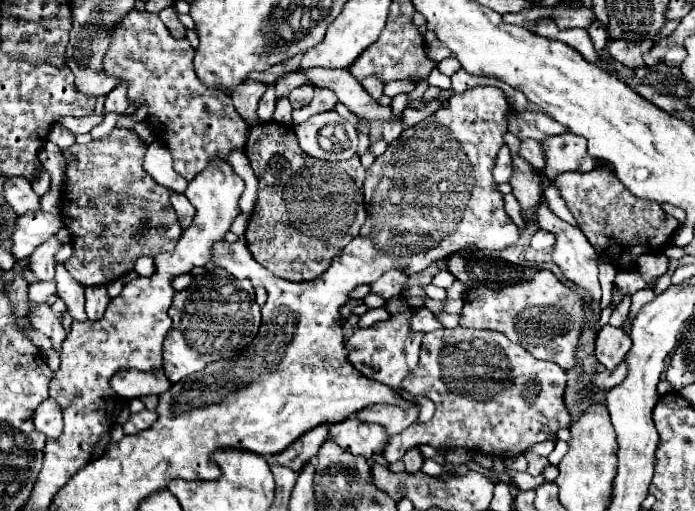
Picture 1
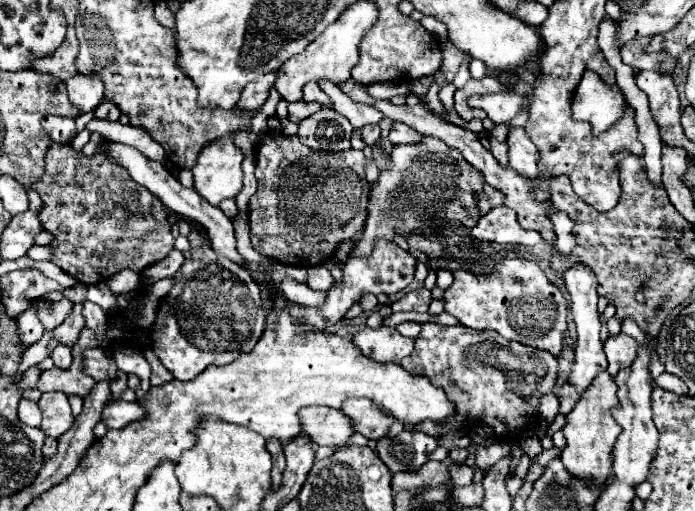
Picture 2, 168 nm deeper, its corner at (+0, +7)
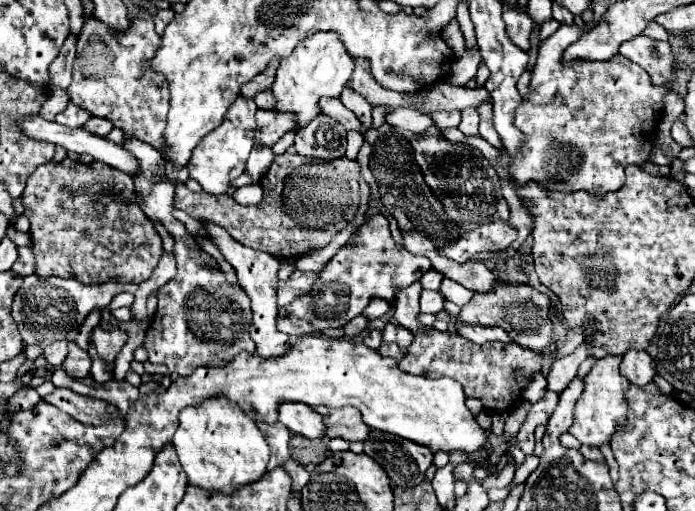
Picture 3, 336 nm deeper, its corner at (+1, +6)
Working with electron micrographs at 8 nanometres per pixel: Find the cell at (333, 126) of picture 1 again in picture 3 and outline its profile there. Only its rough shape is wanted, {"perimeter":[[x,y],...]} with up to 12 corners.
{"perimeter":[[327,115],[295,135],[299,155],[337,159],[345,155],[347,131]]}

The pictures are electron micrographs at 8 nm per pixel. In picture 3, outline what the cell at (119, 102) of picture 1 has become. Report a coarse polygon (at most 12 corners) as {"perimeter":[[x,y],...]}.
{"perimeter":[[99,117],[83,125],[89,133],[105,137],[113,129],[111,121]]}

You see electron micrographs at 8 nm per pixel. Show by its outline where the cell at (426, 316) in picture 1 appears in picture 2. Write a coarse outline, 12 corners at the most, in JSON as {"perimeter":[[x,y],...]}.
{"perimeter":[[402,322],[396,330],[402,336],[416,338],[420,334],[418,322]]}

